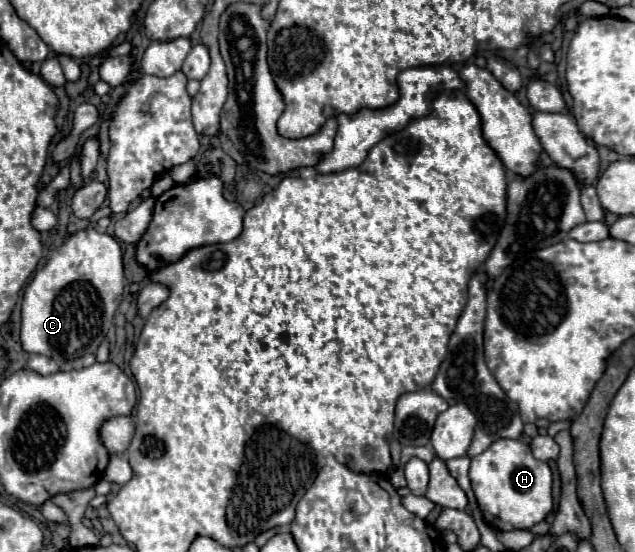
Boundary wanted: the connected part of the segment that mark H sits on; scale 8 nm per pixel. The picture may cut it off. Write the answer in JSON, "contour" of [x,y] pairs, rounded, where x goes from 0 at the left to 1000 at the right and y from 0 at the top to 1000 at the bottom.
{"contour":[[[789,795],[780,799],[767,817],[761,817],[757,824],[742,832],[742,846],[739,846],[739,868],[742,868],[742,882],[748,889],[751,900],[751,915],[764,937],[764,944],[780,955],[783,962],[808,962],[808,958],[833,958],[843,947],[855,944],[861,937],[861,929],[871,924],[869,900],[869,855],[865,842],[858,835],[846,835],[836,824],[833,806],[820,803],[820,799],[808,799],[808,795]]]}

